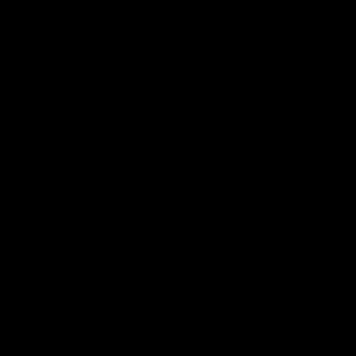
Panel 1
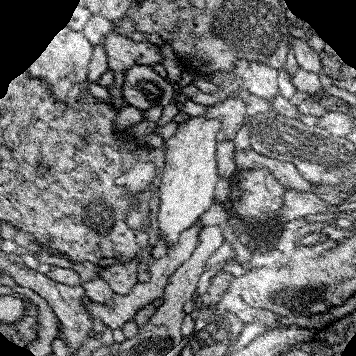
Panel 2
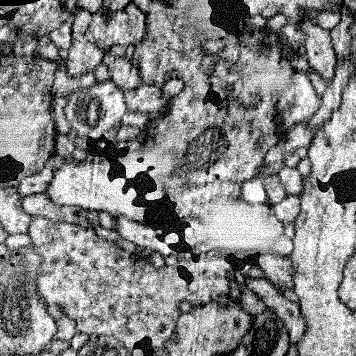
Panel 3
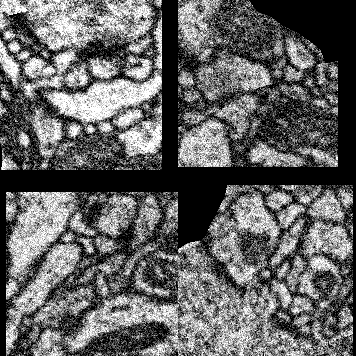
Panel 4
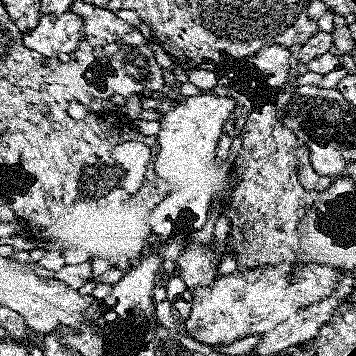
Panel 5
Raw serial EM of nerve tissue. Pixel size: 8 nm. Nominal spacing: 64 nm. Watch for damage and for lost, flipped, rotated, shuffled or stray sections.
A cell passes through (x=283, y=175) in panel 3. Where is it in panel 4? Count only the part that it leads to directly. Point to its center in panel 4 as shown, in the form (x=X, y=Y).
(x=36, y=67)

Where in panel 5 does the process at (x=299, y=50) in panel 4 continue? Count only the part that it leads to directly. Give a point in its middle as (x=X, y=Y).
(x=344, y=43)

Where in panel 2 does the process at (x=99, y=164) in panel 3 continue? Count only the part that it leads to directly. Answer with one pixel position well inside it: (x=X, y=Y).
(x=190, y=177)

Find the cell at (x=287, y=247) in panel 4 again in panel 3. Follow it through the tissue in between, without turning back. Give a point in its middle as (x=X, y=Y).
(x=119, y=68)

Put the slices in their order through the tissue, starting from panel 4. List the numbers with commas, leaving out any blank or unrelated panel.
4, 2, 5, 3

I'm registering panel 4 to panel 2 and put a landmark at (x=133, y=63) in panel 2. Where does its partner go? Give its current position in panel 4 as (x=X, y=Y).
(x=318, y=248)

